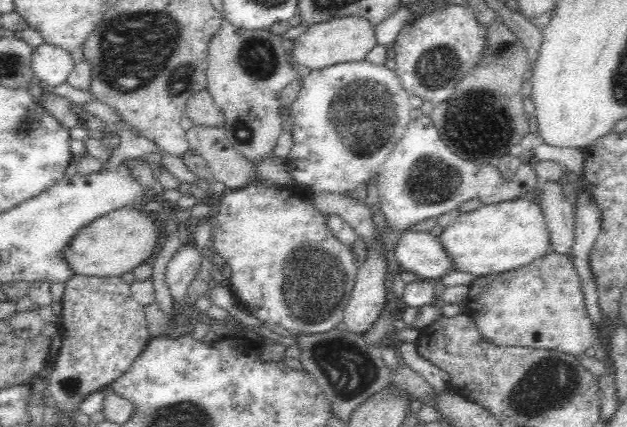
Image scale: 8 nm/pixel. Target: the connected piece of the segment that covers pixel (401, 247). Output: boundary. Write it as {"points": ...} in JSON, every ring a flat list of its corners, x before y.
{"points":[[405,230,399,234,393,254,401,270,412,271,418,279,434,281,453,271,453,264,437,236]]}

